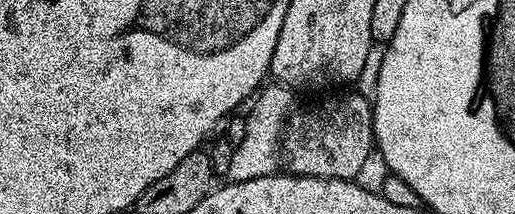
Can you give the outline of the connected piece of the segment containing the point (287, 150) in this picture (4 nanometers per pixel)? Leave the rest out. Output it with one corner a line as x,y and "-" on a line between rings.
344,90
340,97
332,96
324,100
320,108
308,108
305,112
293,111
283,132
280,133
280,155
282,164
291,175
317,176
323,180
355,181
366,158
374,151
372,135
372,104
356,90

